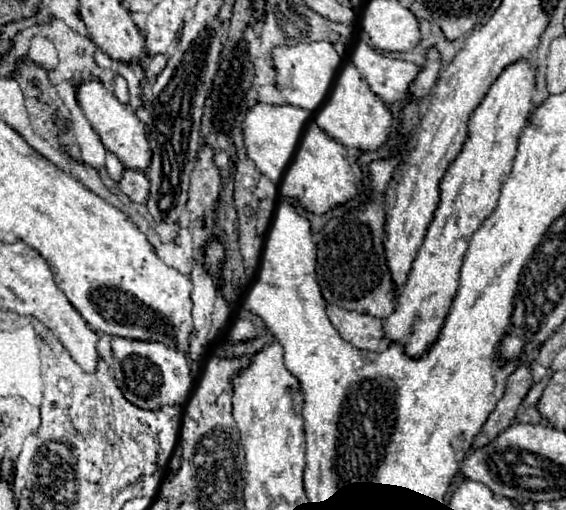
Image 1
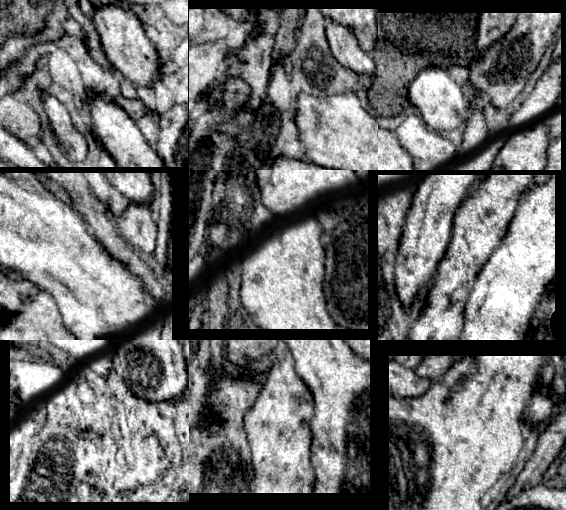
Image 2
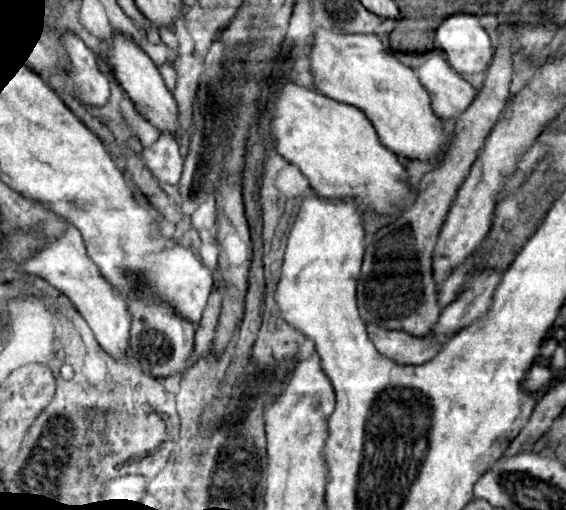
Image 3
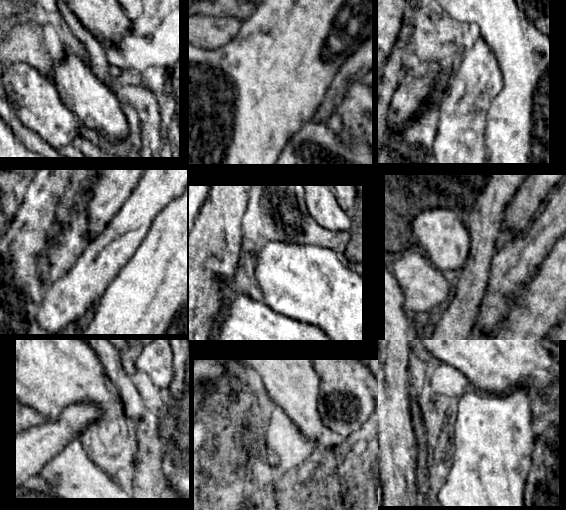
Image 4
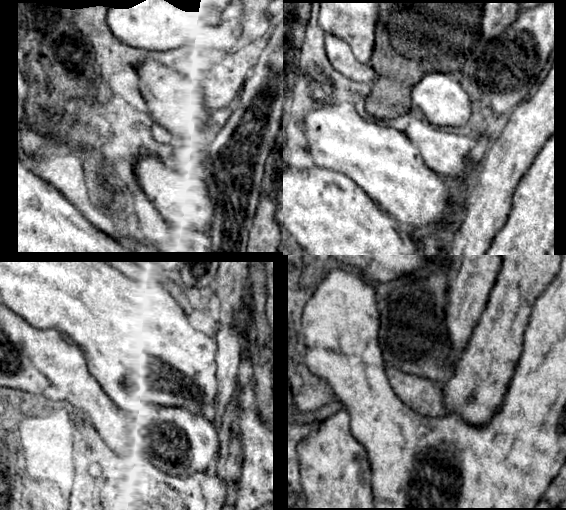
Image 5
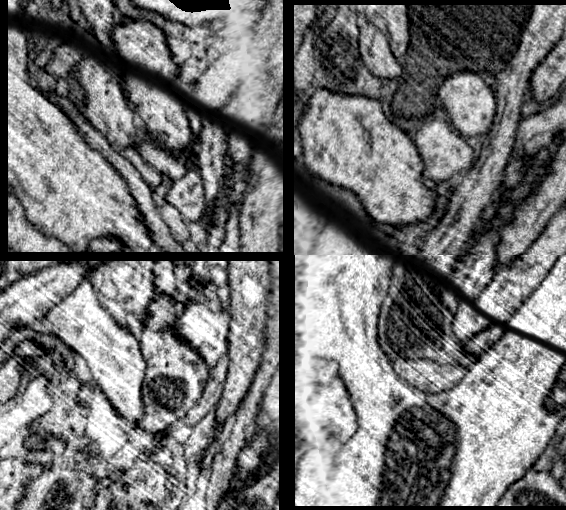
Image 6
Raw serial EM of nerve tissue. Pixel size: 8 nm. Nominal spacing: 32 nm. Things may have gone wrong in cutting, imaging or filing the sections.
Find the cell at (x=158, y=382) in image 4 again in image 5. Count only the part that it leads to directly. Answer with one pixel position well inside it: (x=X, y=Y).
(x=197, y=244)

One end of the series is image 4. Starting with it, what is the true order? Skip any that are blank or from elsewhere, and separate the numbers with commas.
4, 6, 3, 2, 1, 5

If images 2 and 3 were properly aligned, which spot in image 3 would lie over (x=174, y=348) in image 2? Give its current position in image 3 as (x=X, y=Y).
(x=186, y=333)

